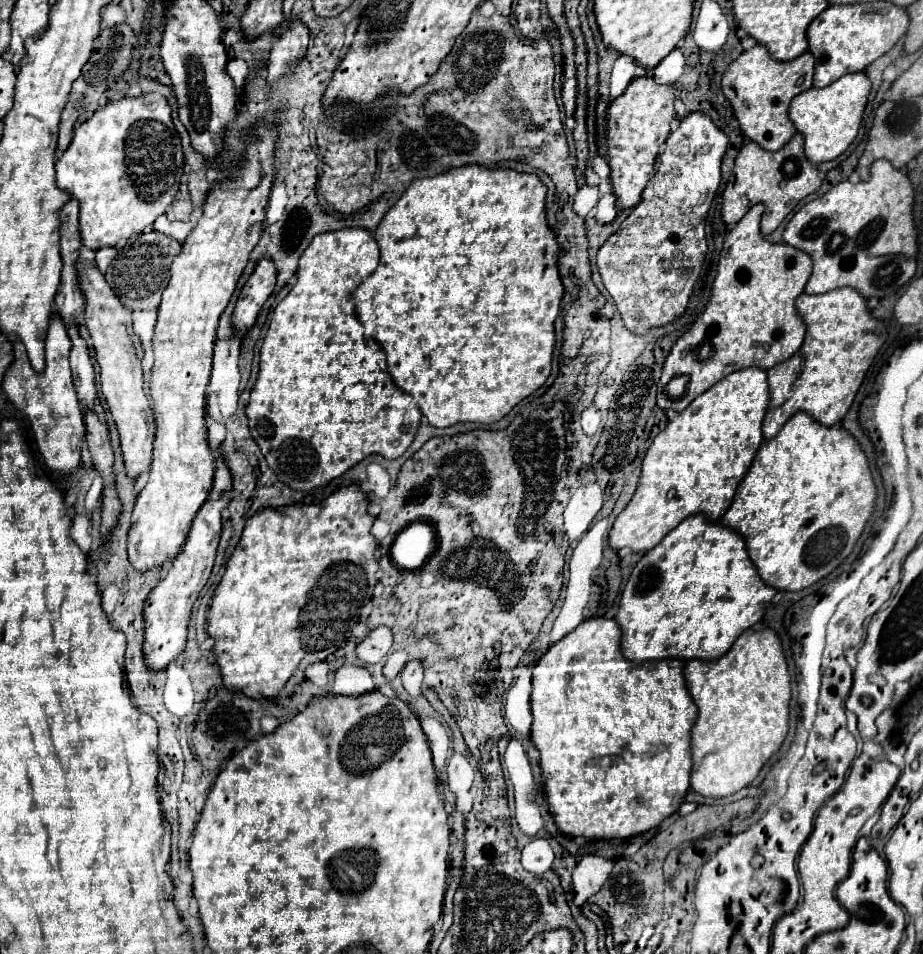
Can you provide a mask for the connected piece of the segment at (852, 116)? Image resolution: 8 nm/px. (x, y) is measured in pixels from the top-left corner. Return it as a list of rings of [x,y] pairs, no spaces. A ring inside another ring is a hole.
[[[860,72],[860,74],[846,74],[822,90],[810,88],[808,92],[802,92],[792,100],[788,116],[796,132],[804,136],[804,152],[812,164],[838,158],[854,142],[862,122],[868,92],[870,80],[866,78],[866,74]]]

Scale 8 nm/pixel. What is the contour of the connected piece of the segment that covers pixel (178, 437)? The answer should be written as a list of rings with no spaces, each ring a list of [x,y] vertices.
[[[260,118],[252,126],[254,142],[246,146],[244,160],[238,170],[232,170],[228,180],[216,184],[202,206],[202,216],[198,218],[192,232],[186,236],[180,254],[170,266],[170,282],[162,292],[162,304],[158,308],[158,322],[154,332],[154,366],[150,374],[150,394],[154,402],[156,416],[156,440],[154,440],[154,460],[150,466],[150,478],[140,492],[134,512],[132,526],[128,532],[128,560],[138,572],[148,572],[152,568],[162,568],[166,562],[174,560],[184,546],[192,520],[200,506],[206,502],[214,480],[214,454],[206,442],[206,412],[204,412],[204,390],[210,380],[212,370],[212,348],[216,340],[218,318],[230,302],[234,286],[248,264],[250,252],[262,234],[262,222],[266,220],[268,198],[274,182],[274,150],[278,140],[276,130],[278,120],[268,122]]]

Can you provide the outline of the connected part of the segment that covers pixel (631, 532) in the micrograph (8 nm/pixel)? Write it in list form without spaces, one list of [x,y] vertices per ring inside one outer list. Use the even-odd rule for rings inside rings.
[[[748,368],[716,382],[670,420],[644,454],[638,488],[628,506],[616,516],[608,546],[648,552],[688,516],[704,514],[710,522],[720,520],[764,440],[762,418],[766,406],[766,372]]]

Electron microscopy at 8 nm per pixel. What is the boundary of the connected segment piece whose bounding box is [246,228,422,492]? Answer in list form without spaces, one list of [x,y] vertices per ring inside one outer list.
[[[344,228],[344,230],[336,230],[336,232],[322,232],[312,240],[312,244],[300,256],[298,282],[288,292],[288,296],[274,308],[268,332],[266,332],[262,348],[260,348],[258,380],[256,380],[256,384],[254,384],[252,392],[250,392],[250,402],[246,404],[246,416],[248,416],[250,436],[260,446],[260,452],[264,454],[268,466],[278,476],[278,480],[284,482],[286,486],[290,486],[292,490],[306,492],[306,490],[314,490],[314,488],[324,488],[330,480],[342,476],[348,468],[356,466],[362,458],[366,458],[370,454],[380,454],[384,458],[398,458],[412,444],[412,440],[416,436],[416,430],[420,426],[422,412],[420,412],[416,400],[408,392],[396,388],[396,384],[392,382],[392,378],[388,374],[388,368],[386,368],[384,350],[372,338],[364,336],[364,326],[360,324],[360,320],[354,314],[354,302],[350,302],[354,298],[356,288],[362,284],[362,280],[366,280],[376,270],[378,256],[380,254],[378,254],[378,248],[376,248],[376,240],[372,238],[372,234],[368,234],[362,228]]]

